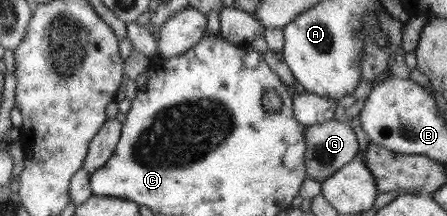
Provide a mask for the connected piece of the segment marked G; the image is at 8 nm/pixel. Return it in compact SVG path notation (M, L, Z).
M331 120L306 130L306 177L325 180L362 151L361 136L351 125Z

